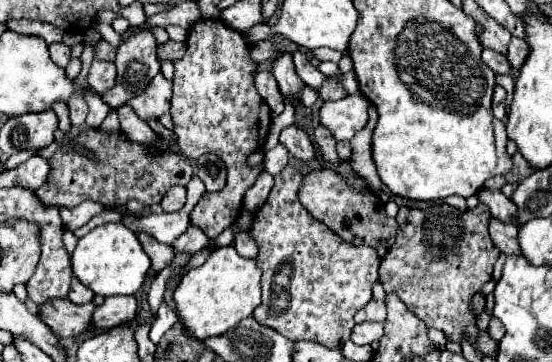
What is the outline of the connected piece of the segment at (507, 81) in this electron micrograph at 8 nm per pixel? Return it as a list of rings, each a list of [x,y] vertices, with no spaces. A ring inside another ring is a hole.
[[[496,74],[495,79],[496,79],[496,84],[502,86],[507,92],[506,116],[504,119],[505,121],[507,121],[508,115],[509,115],[509,107],[510,107],[511,101],[513,100],[515,80],[510,75],[501,75],[501,74]]]

